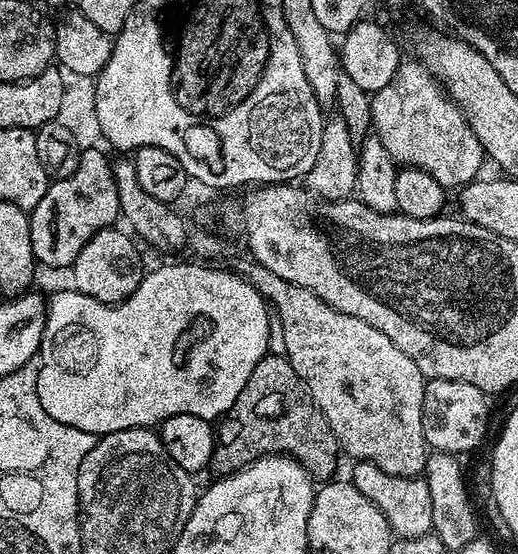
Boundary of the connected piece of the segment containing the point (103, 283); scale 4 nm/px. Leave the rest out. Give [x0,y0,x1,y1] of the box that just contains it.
[71,228,147,304]

